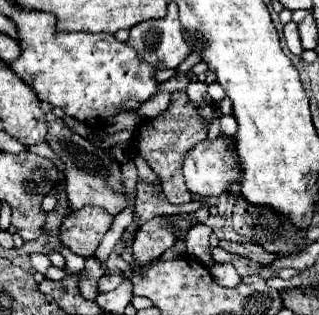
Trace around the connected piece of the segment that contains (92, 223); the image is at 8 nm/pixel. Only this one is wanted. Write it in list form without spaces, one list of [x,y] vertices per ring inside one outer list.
[[[87,205],[72,215],[72,221],[66,221],[62,225],[60,237],[74,253],[84,257],[94,255],[104,233],[112,225],[112,219],[114,217],[108,215],[108,211],[102,207]]]

